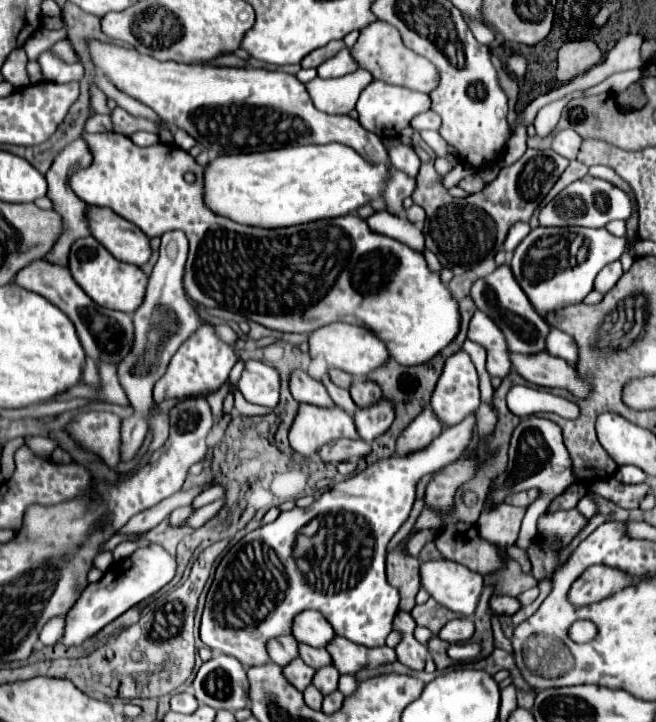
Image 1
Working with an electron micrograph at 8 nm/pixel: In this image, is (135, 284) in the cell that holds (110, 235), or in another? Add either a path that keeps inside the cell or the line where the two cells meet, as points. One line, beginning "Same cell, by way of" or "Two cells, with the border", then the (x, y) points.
Two cells, with the border (91, 235), (96, 237), (96, 240), (108, 252), (111, 252), (114, 258), (140, 267)

